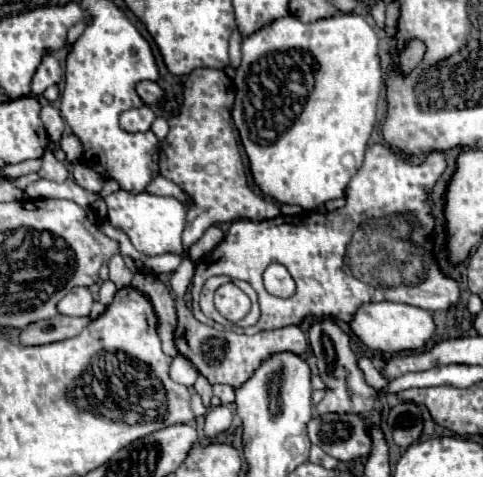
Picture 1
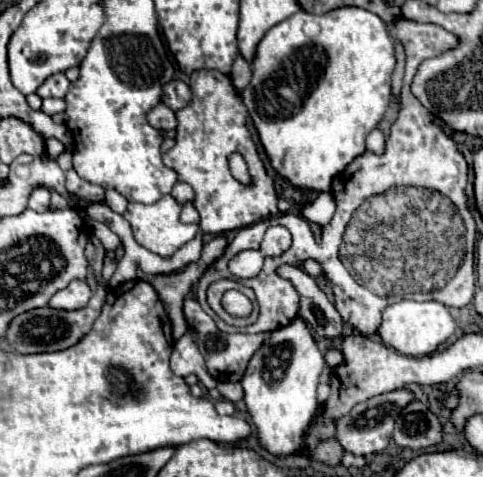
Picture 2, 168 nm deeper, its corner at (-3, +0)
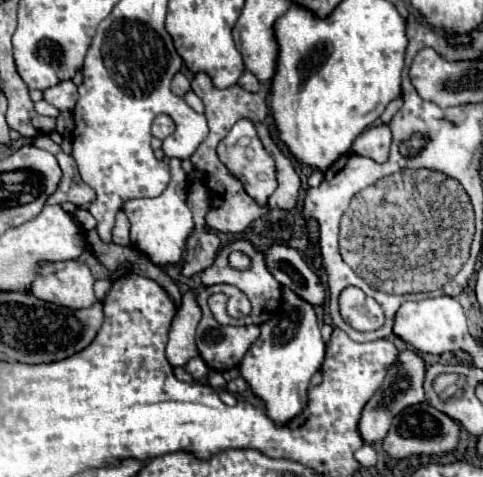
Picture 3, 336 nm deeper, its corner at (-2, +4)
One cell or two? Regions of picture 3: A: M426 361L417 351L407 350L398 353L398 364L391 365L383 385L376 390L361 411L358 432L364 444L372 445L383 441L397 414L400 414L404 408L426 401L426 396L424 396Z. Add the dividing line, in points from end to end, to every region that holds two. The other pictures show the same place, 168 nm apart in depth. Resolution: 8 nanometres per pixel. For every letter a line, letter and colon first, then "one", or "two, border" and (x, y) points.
A: one

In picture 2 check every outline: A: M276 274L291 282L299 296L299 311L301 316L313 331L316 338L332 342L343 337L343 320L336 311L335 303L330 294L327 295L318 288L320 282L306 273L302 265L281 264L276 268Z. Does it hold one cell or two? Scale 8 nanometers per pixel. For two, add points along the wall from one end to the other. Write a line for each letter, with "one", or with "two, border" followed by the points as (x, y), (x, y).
A: one

